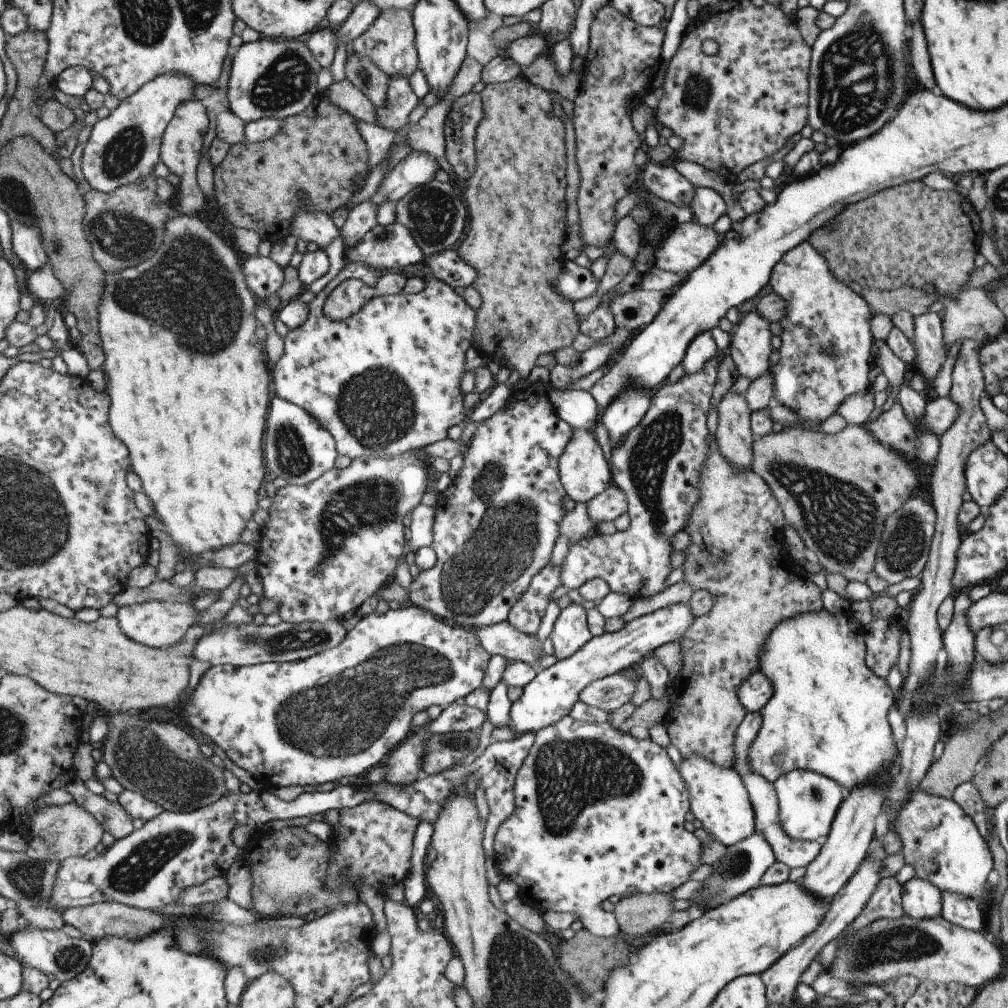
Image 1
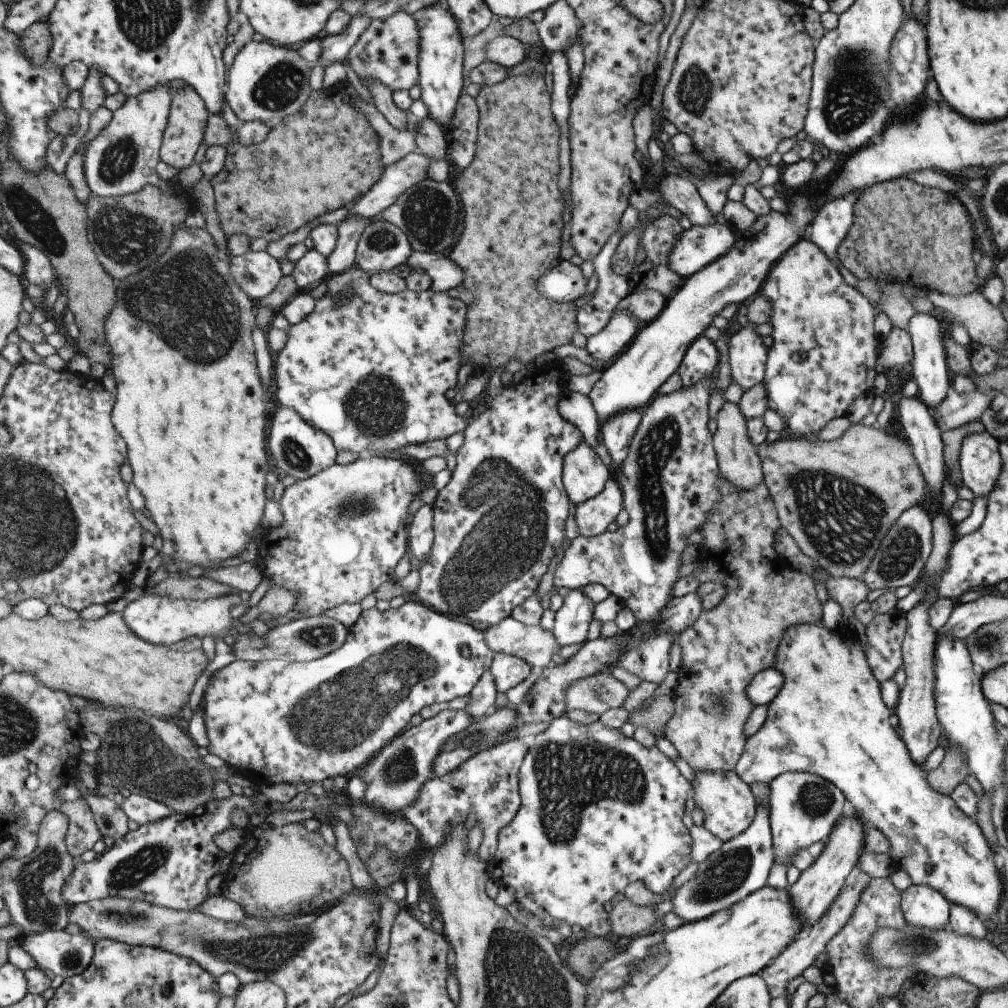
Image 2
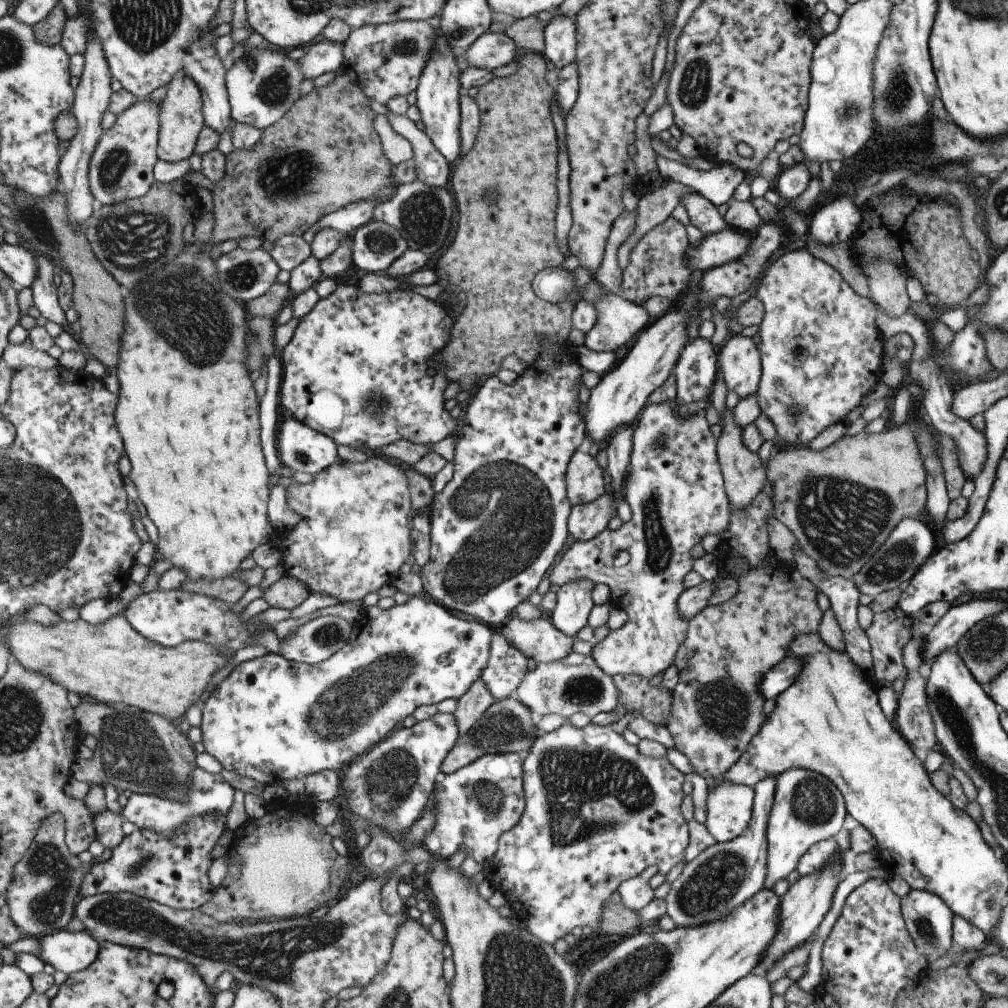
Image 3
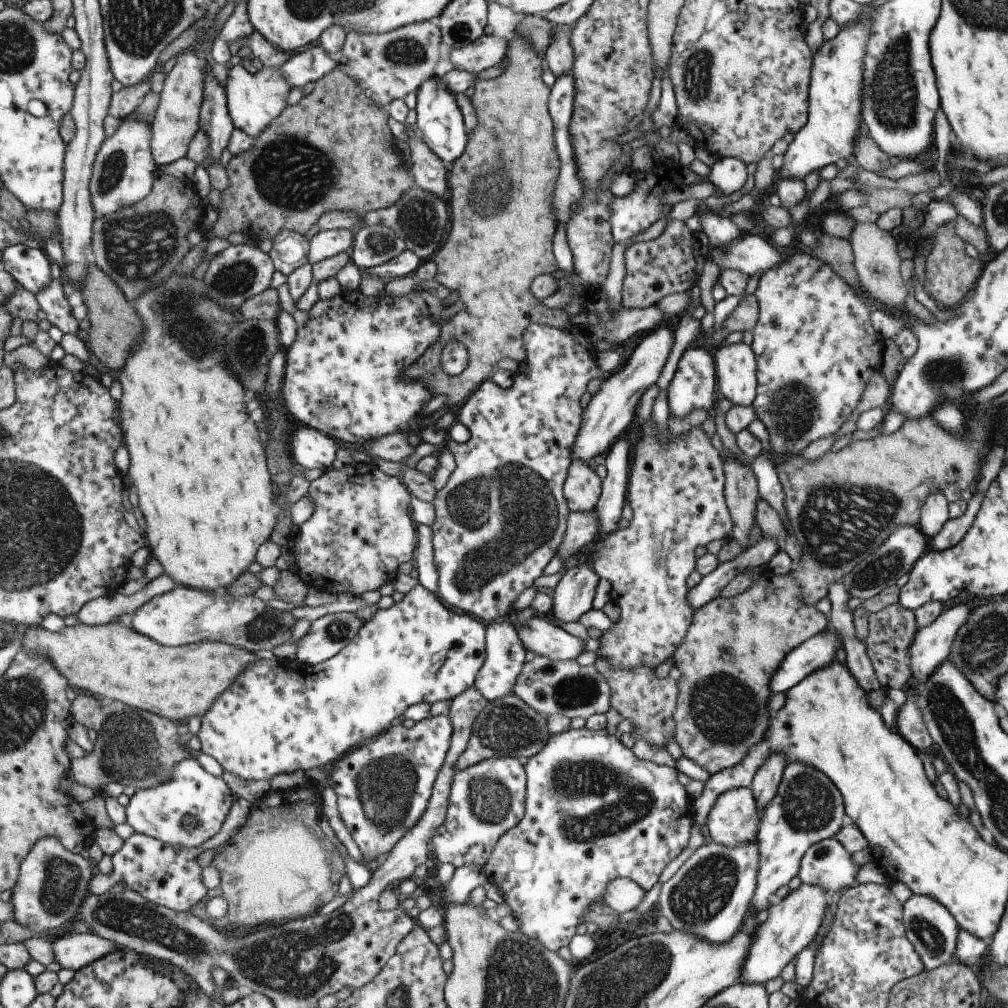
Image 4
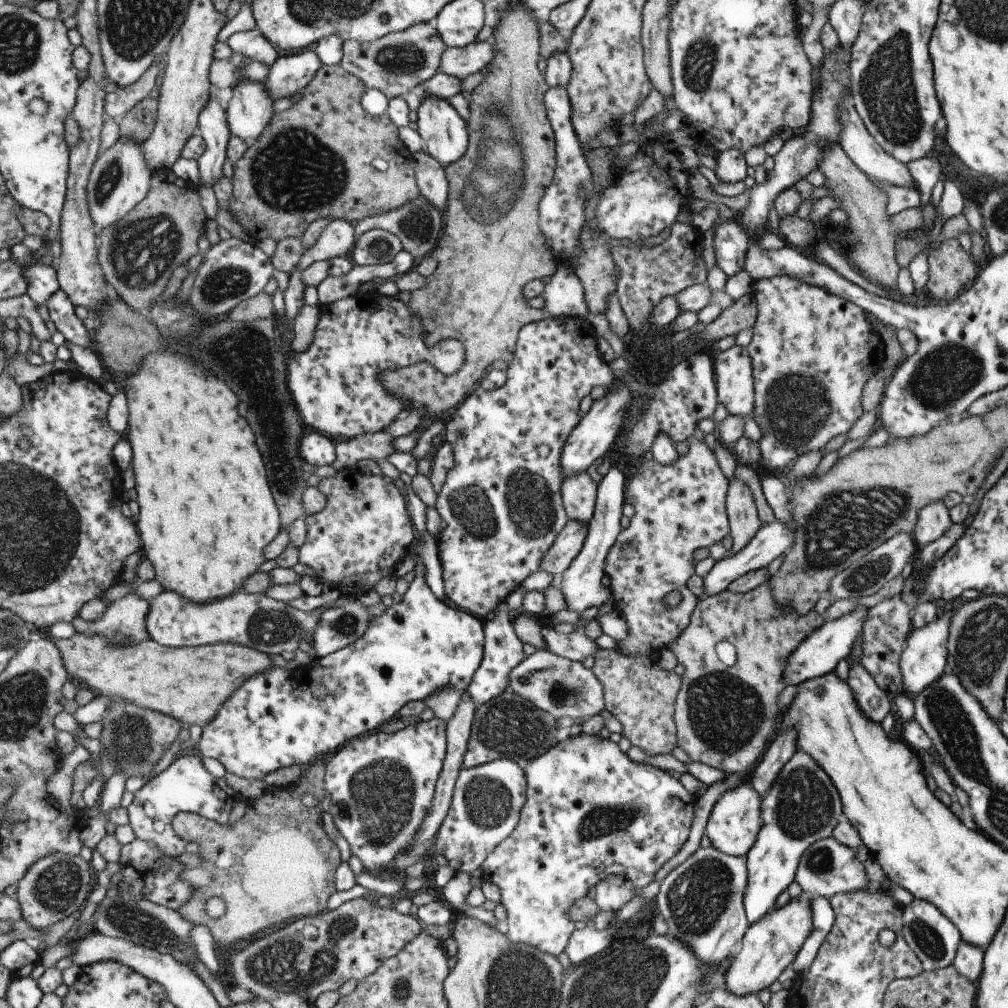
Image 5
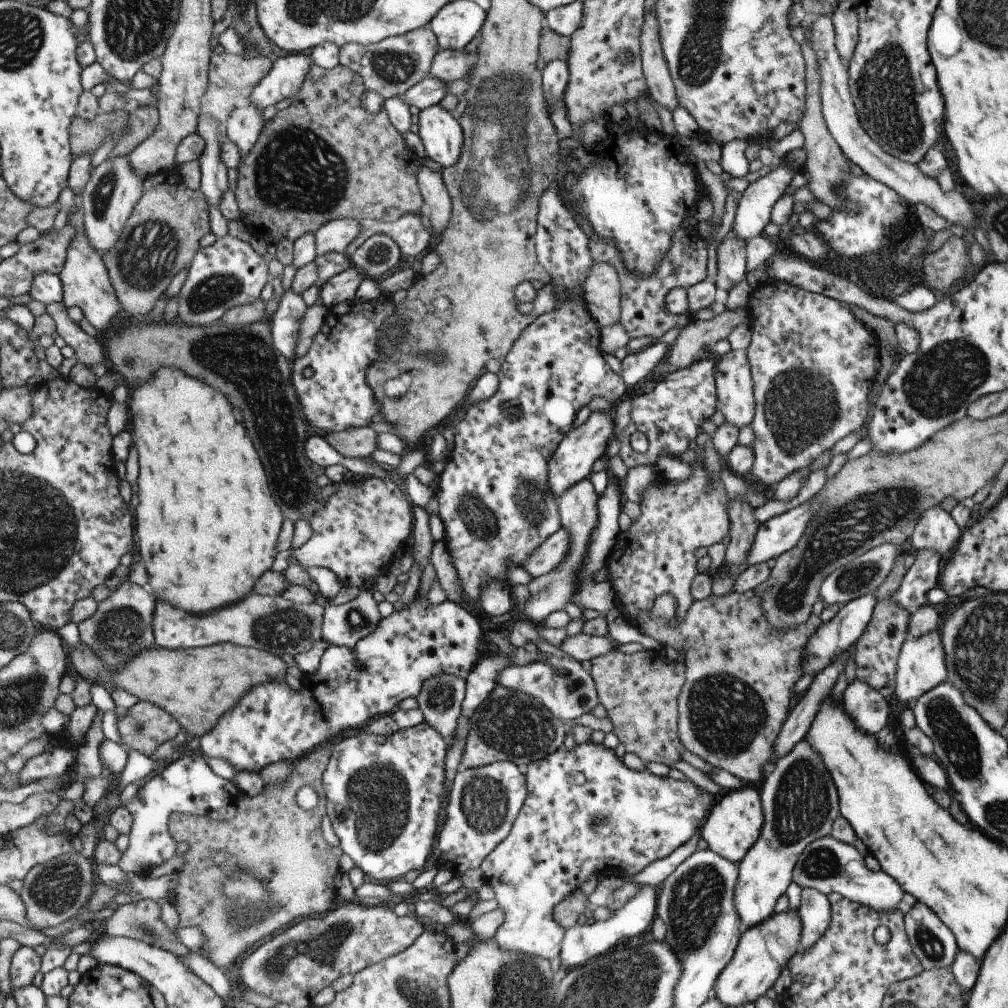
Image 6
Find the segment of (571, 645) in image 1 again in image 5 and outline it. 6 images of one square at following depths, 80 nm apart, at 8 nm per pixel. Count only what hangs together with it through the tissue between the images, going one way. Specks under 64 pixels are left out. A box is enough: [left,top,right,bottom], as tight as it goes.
[556,462,627,613]

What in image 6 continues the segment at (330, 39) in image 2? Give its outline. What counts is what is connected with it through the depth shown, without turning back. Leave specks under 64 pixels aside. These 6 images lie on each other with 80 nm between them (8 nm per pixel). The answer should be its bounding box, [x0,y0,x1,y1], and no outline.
[247,53,312,112]

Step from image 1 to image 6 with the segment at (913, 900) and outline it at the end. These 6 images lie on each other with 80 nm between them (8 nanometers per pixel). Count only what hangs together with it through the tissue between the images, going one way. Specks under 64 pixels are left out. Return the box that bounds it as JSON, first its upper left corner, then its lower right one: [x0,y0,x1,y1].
[904,901,958,969]

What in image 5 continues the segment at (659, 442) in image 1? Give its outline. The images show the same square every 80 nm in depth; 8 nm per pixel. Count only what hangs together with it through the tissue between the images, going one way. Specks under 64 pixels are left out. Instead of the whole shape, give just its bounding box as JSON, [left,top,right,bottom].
[602,439,730,659]

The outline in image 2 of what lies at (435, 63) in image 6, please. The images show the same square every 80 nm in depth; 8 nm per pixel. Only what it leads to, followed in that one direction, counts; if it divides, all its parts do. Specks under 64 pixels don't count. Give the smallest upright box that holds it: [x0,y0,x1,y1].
[485,33,527,69]

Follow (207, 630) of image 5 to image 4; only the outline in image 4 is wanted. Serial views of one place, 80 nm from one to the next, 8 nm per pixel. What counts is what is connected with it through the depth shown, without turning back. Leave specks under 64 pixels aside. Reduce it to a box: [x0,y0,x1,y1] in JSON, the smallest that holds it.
[129,585,296,653]

